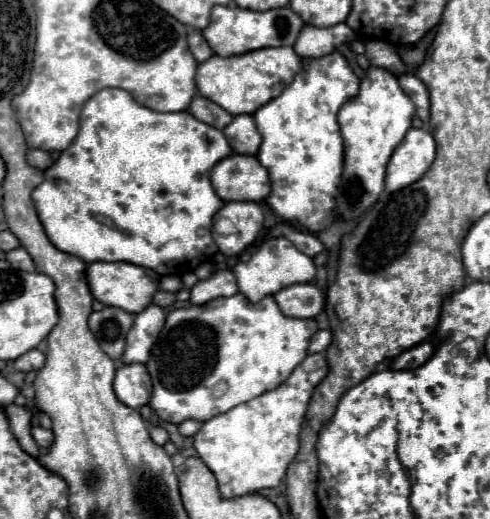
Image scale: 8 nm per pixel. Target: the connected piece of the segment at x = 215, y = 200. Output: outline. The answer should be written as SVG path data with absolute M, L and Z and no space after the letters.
M103 89L99 93L95 93L81 111L81 121L79 121L79 133L75 137L75 141L71 143L69 149L65 149L61 153L61 157L45 171L45 179L43 183L33 191L33 201L39 213L39 219L45 227L47 237L51 239L51 243L69 255L75 255L79 259L83 259L85 263L91 261L125 261L125 263L133 263L139 267L147 267L153 269L155 273L163 275L183 275L187 271L195 271L201 263L209 261L215 253L217 253L217 245L213 241L213 217L215 213L223 207L223 201L217 197L217 193L211 187L209 181L209 171L213 165L217 165L221 159L231 155L231 147L223 135L223 131L197 121L195 117L191 117L189 111L181 111L181 113L155 113L139 103L133 101L133 97L123 91L123 89Z

